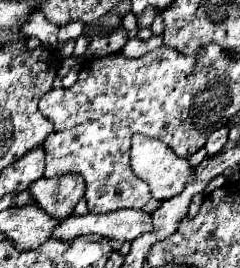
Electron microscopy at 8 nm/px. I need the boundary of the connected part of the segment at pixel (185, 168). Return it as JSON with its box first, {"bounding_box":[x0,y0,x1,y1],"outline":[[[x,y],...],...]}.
{"bounding_box":[131,135,195,199],"outline":[[[135,135],[131,145],[131,167],[139,179],[143,179],[149,185],[149,191],[155,199],[169,199],[179,195],[187,183],[195,181],[193,167],[187,159],[177,157],[165,143],[159,139],[149,139],[145,135]]]}

